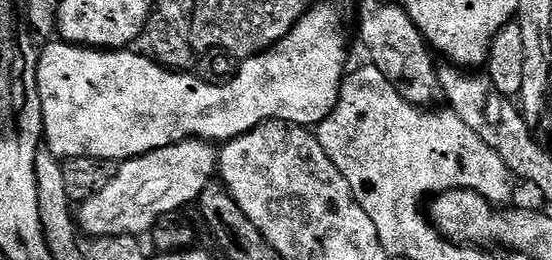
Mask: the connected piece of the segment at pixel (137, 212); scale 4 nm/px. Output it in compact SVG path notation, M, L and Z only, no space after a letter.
M180 141L141 157L130 157L116 166L111 183L91 199L87 199L79 209L79 229L82 234L90 233L90 238L119 237L148 234L159 218L168 213L184 210L184 205L192 206L198 195L214 180L219 169L219 153L208 141Z

